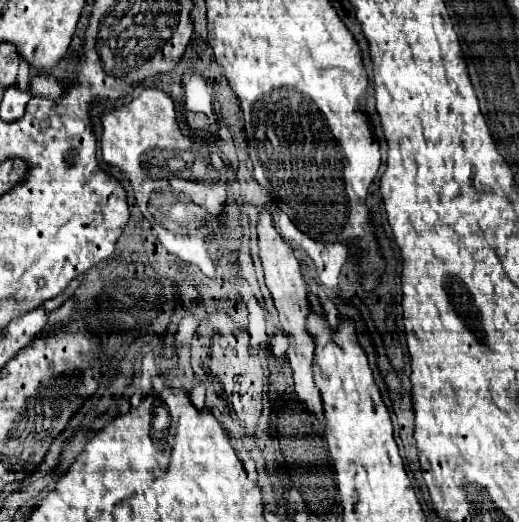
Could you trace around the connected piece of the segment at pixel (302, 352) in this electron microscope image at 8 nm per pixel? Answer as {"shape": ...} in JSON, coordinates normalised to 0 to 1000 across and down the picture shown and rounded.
{"shape":[[[516,402],[501,406],[501,425],[497,425],[497,467],[501,467],[501,498],[509,510],[509,529],[513,529],[513,548],[524,559],[528,586],[536,594],[536,609],[543,621],[547,640],[555,644],[555,686],[559,686],[559,705],[566,713],[566,747],[574,766],[590,778],[593,789],[620,797],[620,762],[617,747],[605,736],[601,720],[601,686],[605,686],[605,644],[590,632],[590,605],[597,602],[597,559],[590,552],[590,540],[578,525],[578,506],[563,483],[563,475],[539,456],[524,429],[524,410]]]}

